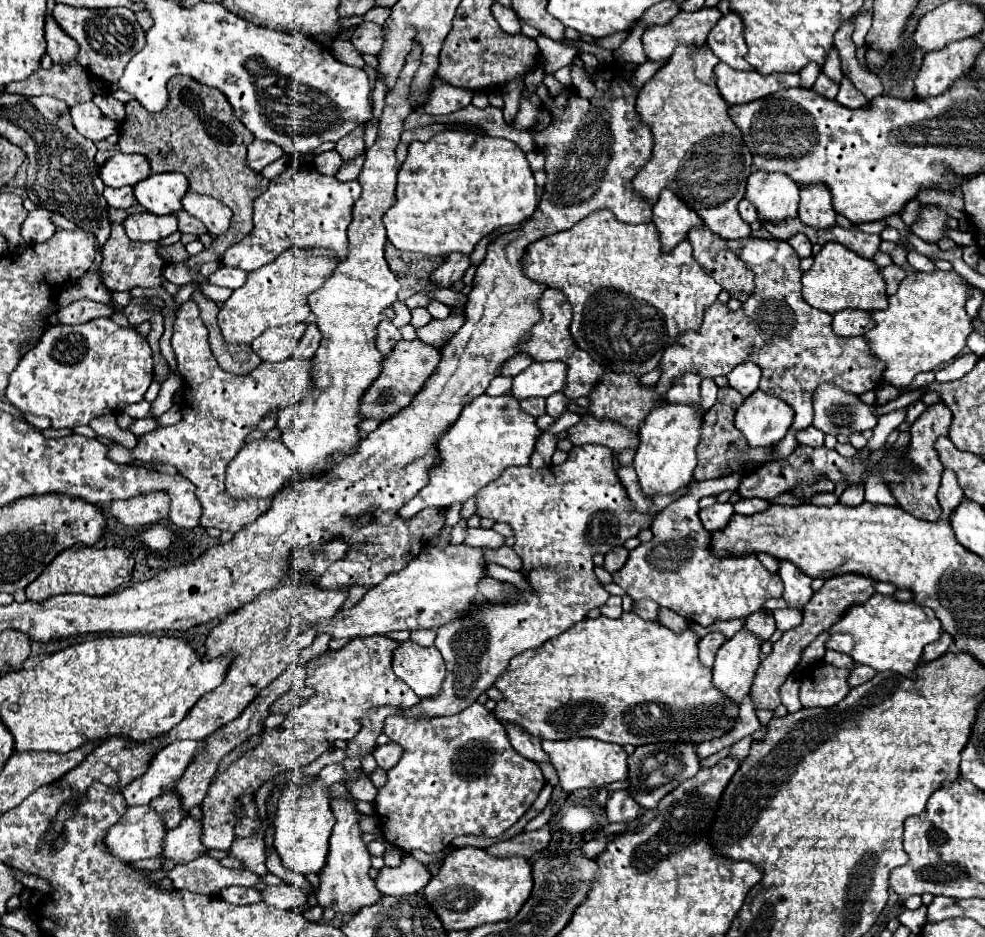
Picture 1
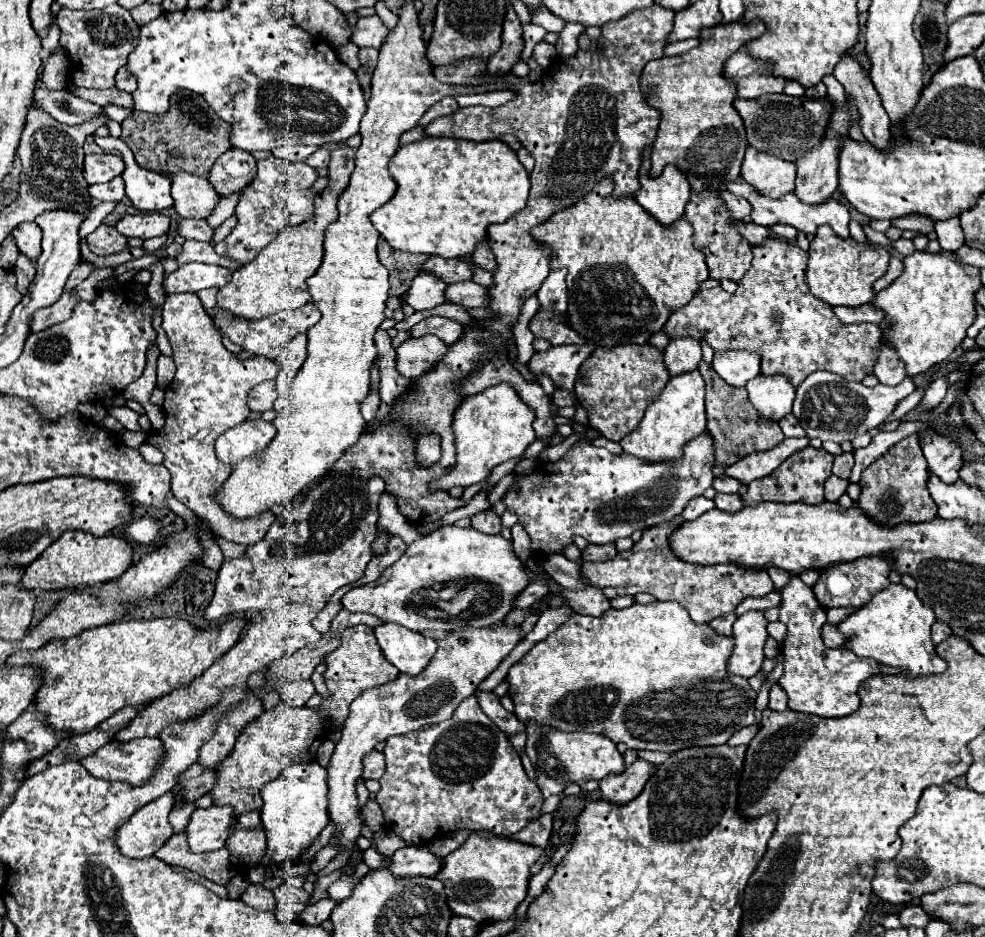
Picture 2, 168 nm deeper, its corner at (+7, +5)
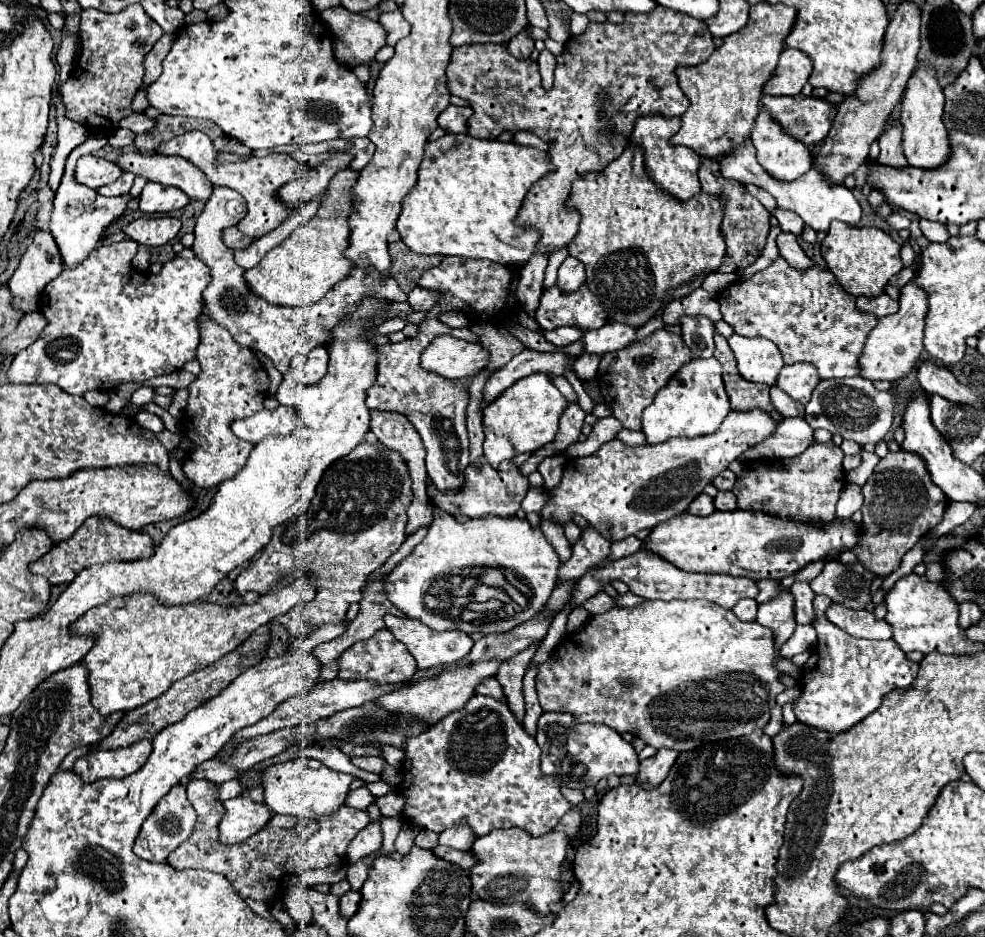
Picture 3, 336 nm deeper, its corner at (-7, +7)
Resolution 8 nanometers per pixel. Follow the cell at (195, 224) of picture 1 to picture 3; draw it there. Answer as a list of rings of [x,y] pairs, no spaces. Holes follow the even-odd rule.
[[[226,227],[222,231],[222,241],[230,249],[244,249],[244,247],[248,247],[252,243],[252,239],[246,239],[236,227]]]

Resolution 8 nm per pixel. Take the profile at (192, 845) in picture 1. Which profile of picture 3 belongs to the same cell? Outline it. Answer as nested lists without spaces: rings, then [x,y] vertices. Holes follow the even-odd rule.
[[[244,795],[224,801],[224,809],[224,817],[218,825],[218,839],[226,845],[246,841],[270,821],[270,809],[266,805],[254,803],[250,797]]]

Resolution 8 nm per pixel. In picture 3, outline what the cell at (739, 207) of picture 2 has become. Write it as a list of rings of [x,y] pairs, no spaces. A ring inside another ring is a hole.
[[[748,185],[746,189],[748,189],[768,211],[774,211],[774,209],[776,209],[776,203],[774,203],[774,199],[772,199],[772,195],[770,195],[768,191],[762,191],[760,187],[754,187],[754,185]]]

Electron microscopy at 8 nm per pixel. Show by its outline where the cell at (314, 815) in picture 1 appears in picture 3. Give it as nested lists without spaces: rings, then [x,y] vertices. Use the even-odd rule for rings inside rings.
[[[292,759],[286,763],[270,765],[264,777],[266,805],[278,815],[292,815],[304,819],[330,817],[344,805],[352,779],[352,775],[328,769],[316,759]]]

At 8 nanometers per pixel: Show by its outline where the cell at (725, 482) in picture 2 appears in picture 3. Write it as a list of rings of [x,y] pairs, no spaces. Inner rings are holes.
[[[728,469],[728,471],[724,471],[722,475],[718,475],[718,479],[714,479],[714,485],[716,485],[720,491],[732,491],[734,485],[736,485],[736,475]]]

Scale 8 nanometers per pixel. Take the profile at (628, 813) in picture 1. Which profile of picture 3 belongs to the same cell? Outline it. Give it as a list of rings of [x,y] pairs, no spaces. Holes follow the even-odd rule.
[[[660,749],[654,757],[640,761],[640,771],[636,775],[636,781],[642,787],[658,787],[666,779],[666,775],[668,775],[670,767],[674,765],[676,757],[678,757],[676,751]]]

